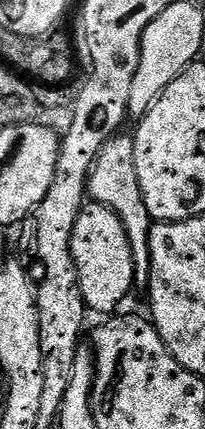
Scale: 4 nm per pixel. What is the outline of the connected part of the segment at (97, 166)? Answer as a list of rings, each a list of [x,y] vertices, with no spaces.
[[[124,136],[112,137],[102,147],[88,176],[87,196],[95,204],[110,207],[118,215],[118,219],[122,219],[122,227],[126,227],[126,235],[130,239],[130,251],[134,255],[135,288],[144,291],[147,290],[148,276],[150,275],[150,231],[154,222],[146,211],[146,203],[142,199],[142,187],[138,187],[138,171],[134,167],[132,137]]]

